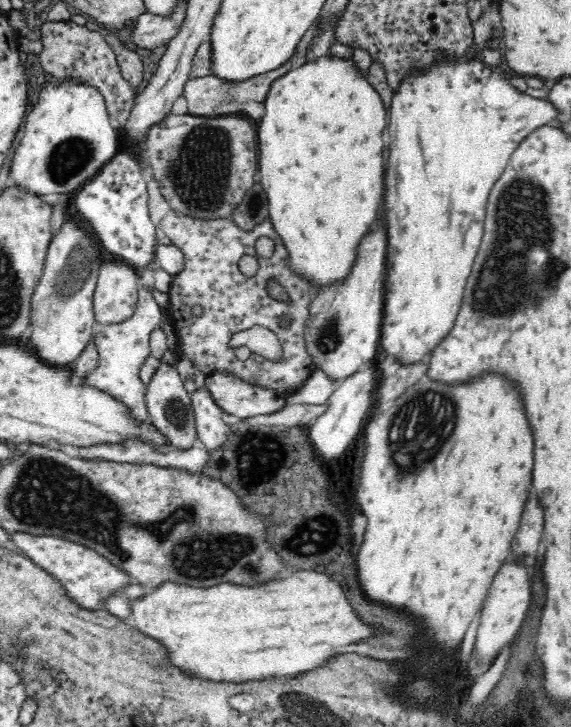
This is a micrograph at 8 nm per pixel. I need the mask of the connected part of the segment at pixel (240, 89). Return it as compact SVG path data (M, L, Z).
M316 22L304 33L300 42L295 46L296 50L284 61L284 64L262 74L251 76L246 80L230 81L214 75L192 77L186 82L183 90L184 98L186 98L188 104L188 112L192 115L214 116L214 110L218 110L220 106L238 106L238 104L246 104L246 102L264 102L274 80L284 76L289 70L294 70L306 61L306 52L310 50L310 46L314 44L314 38L318 38L318 36L320 36L320 27Z

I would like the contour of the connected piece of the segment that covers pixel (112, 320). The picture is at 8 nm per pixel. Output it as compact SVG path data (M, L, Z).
M106 259L101 266L94 294L98 327L120 324L134 316L138 306L140 271L122 259Z

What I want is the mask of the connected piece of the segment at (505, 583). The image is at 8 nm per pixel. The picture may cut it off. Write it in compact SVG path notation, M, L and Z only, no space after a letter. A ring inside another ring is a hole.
M509 559L498 570L498 574L496 574L493 582L494 584L490 586L486 595L486 602L483 602L481 608L480 622L475 641L475 652L478 662L484 666L489 664L499 650L513 642L514 637L521 629L524 618L526 618L530 602L532 602L532 598L530 598L532 596L532 584L530 584L528 566L516 564L516 562Z

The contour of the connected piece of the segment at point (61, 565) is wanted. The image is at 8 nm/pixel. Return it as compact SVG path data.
M25 532L9 533L9 540L26 553L35 565L58 579L68 589L68 595L88 610L94 611L103 608L104 602L108 602L110 596L116 596L130 584L137 583L127 571L112 564L96 550L80 543L62 537Z

